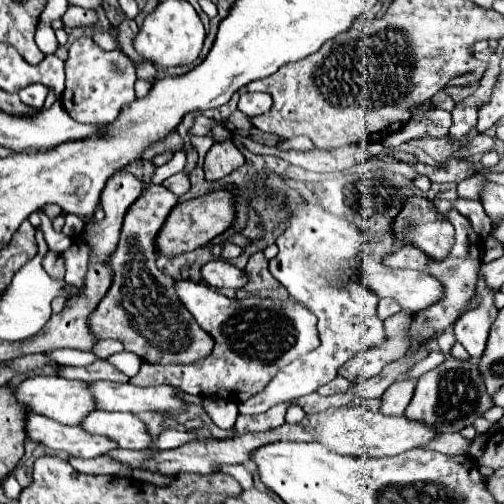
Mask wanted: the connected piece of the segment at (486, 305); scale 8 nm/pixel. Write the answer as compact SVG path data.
M478 280L476 296L480 298L480 306L464 312L456 320L454 334L456 334L456 340L466 348L466 352L478 360L484 354L488 332L498 310L494 308L494 294L486 288L484 280Z

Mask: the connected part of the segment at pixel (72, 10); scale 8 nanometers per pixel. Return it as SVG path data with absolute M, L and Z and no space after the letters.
M70 6L68 12L63 15L62 21L64 26L68 28L92 26L92 24L96 24L96 14L88 12L88 10L82 10L82 8L76 8L76 6Z

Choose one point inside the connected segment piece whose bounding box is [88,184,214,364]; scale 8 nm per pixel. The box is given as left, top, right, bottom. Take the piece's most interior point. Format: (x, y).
(141, 309)

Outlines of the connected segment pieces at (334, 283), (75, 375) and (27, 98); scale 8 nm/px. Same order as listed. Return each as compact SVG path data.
M268 190L266 202L274 208L290 208L290 214L286 216L288 226L276 238L279 252L269 261L269 270L294 300L316 314L322 344L314 352L284 366L260 394L238 404L240 414L262 414L280 402L316 392L320 386L328 384L338 374L338 368L350 358L380 346L386 340L384 322L376 316L380 298L364 286L356 274L346 278L338 276L338 272L328 278L324 274L326 270L336 270L336 266L342 270L348 262L368 260L370 236L350 220L326 212L322 206L312 202L290 202L290 198L278 190Z
M96 360L94 364L86 368L76 366L64 366L58 370L58 376L64 376L68 380L82 380L82 382L96 382L96 380L112 380L112 382L128 382L130 378L124 376L120 370L116 370L106 360Z
M34 84L34 86L22 88L18 94L20 94L20 100L22 100L26 106L34 108L36 112L40 112L42 106L44 106L44 100L46 100L46 96L48 96L48 90L46 90L46 86L42 86L42 84Z

